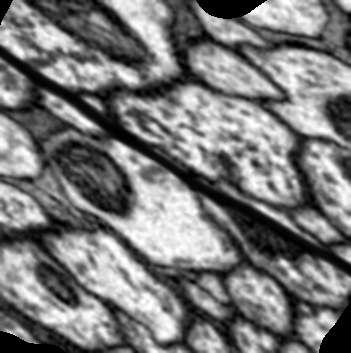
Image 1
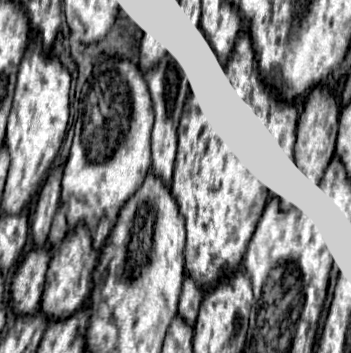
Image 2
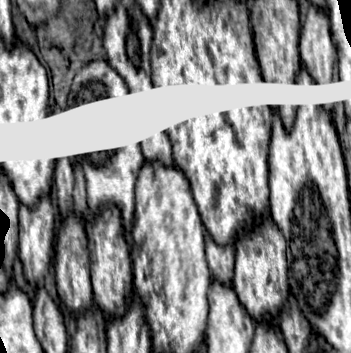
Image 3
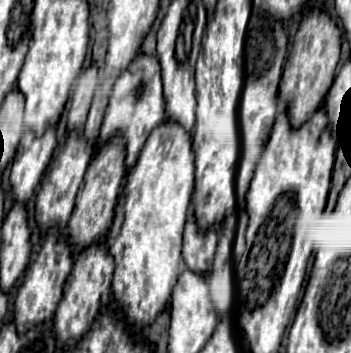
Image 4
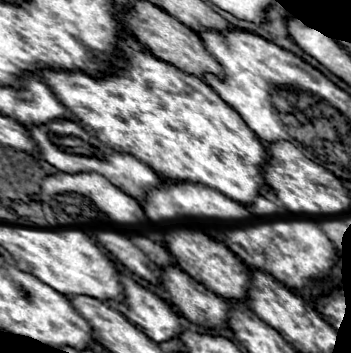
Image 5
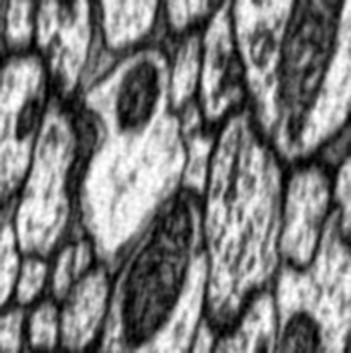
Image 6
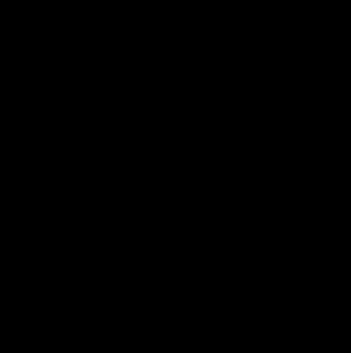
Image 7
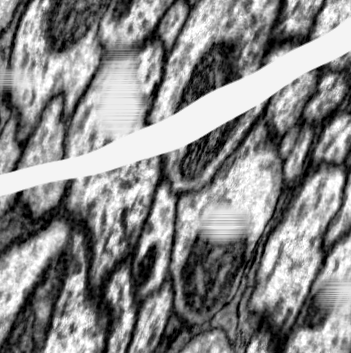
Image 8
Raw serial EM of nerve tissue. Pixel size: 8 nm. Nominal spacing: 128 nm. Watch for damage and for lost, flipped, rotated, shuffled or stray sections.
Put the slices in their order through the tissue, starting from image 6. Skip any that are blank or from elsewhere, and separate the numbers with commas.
6, 1, 8, 2, 5, 3, 4

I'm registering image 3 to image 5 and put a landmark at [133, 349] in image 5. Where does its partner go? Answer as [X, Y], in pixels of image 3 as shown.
[7, 268]

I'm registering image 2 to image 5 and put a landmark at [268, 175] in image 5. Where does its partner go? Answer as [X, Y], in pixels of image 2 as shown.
[212, 266]

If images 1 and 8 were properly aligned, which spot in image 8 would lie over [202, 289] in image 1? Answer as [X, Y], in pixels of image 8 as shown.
[293, 138]

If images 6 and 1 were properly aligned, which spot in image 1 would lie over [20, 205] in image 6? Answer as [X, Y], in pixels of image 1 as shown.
[148, 325]

